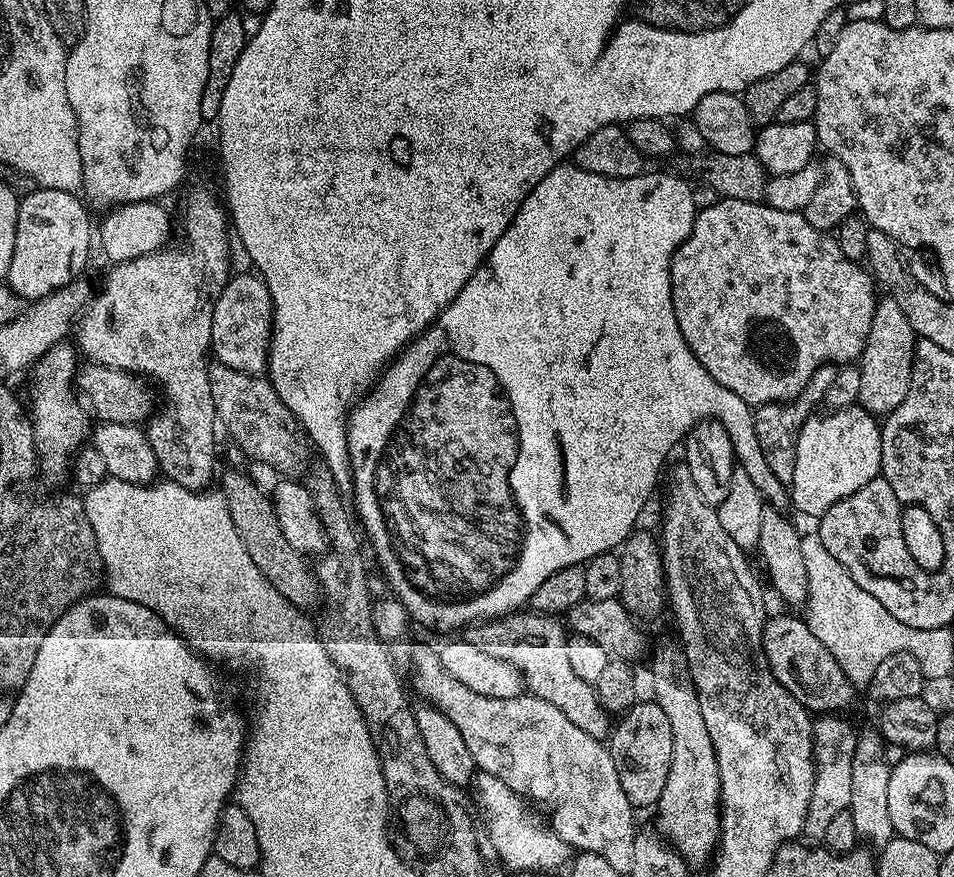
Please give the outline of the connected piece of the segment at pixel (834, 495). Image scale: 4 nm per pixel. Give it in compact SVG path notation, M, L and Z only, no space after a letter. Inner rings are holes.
M862 407L825 411L825 416L809 415L798 434L790 504L804 516L819 518L834 502L842 502L854 490L880 475L880 429L877 417Z

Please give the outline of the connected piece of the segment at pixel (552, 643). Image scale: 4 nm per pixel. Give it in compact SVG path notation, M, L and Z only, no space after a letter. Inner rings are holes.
M517 610L494 620L467 625L463 629L462 639L493 658L510 662L510 666L517 668L523 676L524 687L531 695L550 702L550 706L558 706L558 710L562 710L562 714L566 714L566 718L570 718L578 730L586 730L586 734L595 740L604 740L610 732L610 713L600 704L595 687L574 674L566 654L570 636L565 625L561 621L560 625L556 620L559 619L552 614Z

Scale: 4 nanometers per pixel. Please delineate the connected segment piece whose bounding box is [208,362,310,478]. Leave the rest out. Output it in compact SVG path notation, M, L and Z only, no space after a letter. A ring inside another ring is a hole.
M219 362L213 363L208 369L210 374L210 394L214 398L216 407L216 419L230 435L236 439L236 444L248 456L253 456L256 460L261 460L264 464L269 464L272 468L277 468L280 474L292 478L303 470L308 460L309 440L305 433L298 427L298 421L289 408L284 405L282 398L274 390L274 386L268 380L267 375L246 374L238 370L230 370L230 366Z

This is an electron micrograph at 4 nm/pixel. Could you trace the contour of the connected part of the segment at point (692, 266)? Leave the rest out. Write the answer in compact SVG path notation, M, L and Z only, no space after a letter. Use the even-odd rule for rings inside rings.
M722 198L718 202L714 202L714 206L697 211L696 221L686 242L672 256L670 282L672 283L674 314L678 318L678 326L682 330L682 338L686 338L686 342L698 358L698 362L702 362L702 366L706 366L710 378L714 378L722 386L726 386L726 390L734 390L734 394L738 394L738 398L742 398L747 404L753 406L795 400L801 395L800 391L811 382L812 375L824 363L832 364L831 366L844 366L849 362L859 361L860 355L864 352L866 338L870 334L874 322L878 288L873 277L863 267L861 267L862 269L860 267L861 265L857 261L846 258L846 254L842 254L840 243L836 241L835 235L810 226L810 222L806 222L803 212L774 210L770 205L754 200Z

